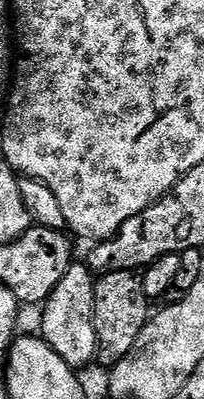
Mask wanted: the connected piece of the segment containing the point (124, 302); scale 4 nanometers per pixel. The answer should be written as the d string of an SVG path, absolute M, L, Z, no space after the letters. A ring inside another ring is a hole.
M108 271L97 276L94 292L94 324L98 338L97 362L109 369L125 355L129 355L132 345L136 345L136 337L144 329L144 325L152 318L151 300L147 299L142 284L141 274L133 271Z

